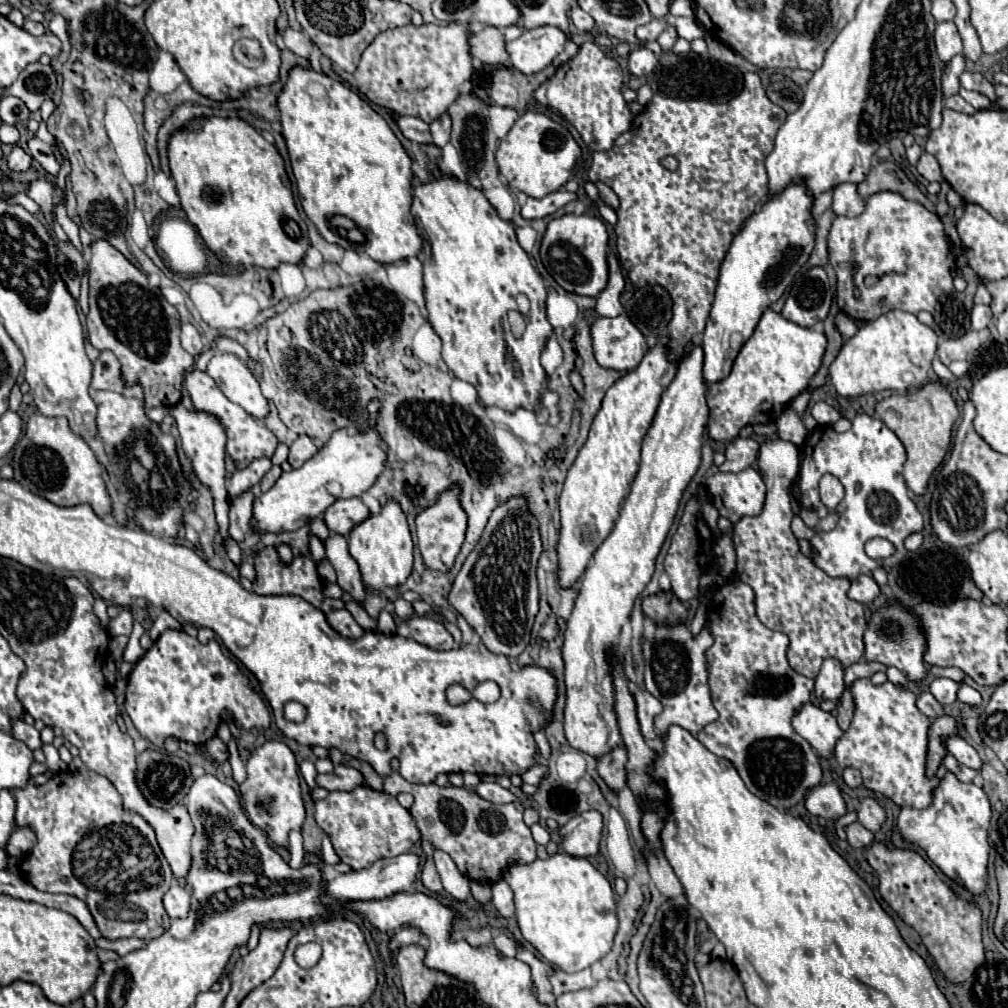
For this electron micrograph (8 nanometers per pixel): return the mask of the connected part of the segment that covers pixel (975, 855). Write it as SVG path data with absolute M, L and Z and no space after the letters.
M946 773L932 789L932 805L926 809L904 807L898 817L898 827L904 839L920 845L930 861L940 867L944 875L958 881L972 893L986 889L986 865L988 865L988 825L990 803L982 787L974 783L962 783L954 773Z

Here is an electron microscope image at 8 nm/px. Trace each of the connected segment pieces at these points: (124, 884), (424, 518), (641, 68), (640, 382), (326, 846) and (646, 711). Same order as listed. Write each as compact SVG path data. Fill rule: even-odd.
M84 767L82 773L56 773L44 785L36 785L34 779L30 779L26 787L14 789L12 793L16 799L16 827L26 827L36 835L36 845L22 861L20 871L38 891L66 893L86 901L90 913L98 915L94 921L100 933L108 939L136 937L150 941L162 935L162 919L164 931L170 927L170 917L162 907L162 897L172 883L170 865L158 849L154 829L150 829L138 813L122 809L122 797L118 797L118 791L110 785L110 781L106 781L106 777Z
M452 485L450 489L438 495L438 501L434 505L430 505L428 509L416 515L418 547L424 557L424 565L432 571L448 573L454 565L456 555L460 553L462 541L466 535L466 511L462 509L462 501L458 501L458 493L462 493L462 489L458 489L458 485Z
M638 45L638 49L632 49L630 51L630 57L628 57L628 71L634 73L634 75L648 75L652 73L652 69L656 67L658 59L656 55L644 47L644 45Z
M660 337L660 341L656 343L654 349L648 349L648 353L644 355L642 363L628 371L624 377L620 377L606 393L602 407L598 411L598 415L594 417L594 423L590 427L590 435L588 441L584 443L584 447L580 449L576 461L572 463L572 467L568 469L566 481L564 481L564 489L560 495L560 539L558 539L558 583L568 589L572 587L584 573L588 561L592 559L594 551L596 551L596 543L604 541L612 527L614 521L618 517L618 511L622 507L622 501L626 499L626 495L630 493L632 481L638 473L638 465L640 465L640 449L642 449L642 441L652 425L652 419L656 415L660 397L664 393L664 389L672 383L676 375L676 363L670 363L666 359L666 337Z
M326 835L321 843L322 853L324 856L324 860L327 864L335 865L340 861L338 855L334 855L334 848L330 841L330 838Z
M638 687L634 691L634 701L636 701L636 713L638 713L638 723L640 723L640 731L646 739L656 739L656 731L654 731L654 715L658 715L662 711L660 701L650 695L644 687Z

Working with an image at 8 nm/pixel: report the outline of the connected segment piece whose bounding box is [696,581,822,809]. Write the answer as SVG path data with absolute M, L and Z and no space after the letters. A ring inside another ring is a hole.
M728 581L712 591L706 627L714 635L714 645L706 651L706 657L710 663L712 701L720 717L696 737L714 755L728 759L754 795L778 809L788 809L802 801L808 789L822 779L818 755L792 727L794 713L810 699L814 679L790 669L786 661L788 637L770 631L758 621L754 591L742 581ZM728 717L734 717L738 727L732 727L726 721ZM778 739L788 743L762 743Z

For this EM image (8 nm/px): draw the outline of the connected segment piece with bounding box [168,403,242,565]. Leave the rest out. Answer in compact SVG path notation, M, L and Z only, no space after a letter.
M182 403L178 405L172 405L170 411L168 411L174 419L176 419L176 425L178 425L178 431L180 431L180 437L182 437L182 447L186 451L186 455L192 459L192 465L194 465L194 471L196 475L200 477L202 483L206 483L214 495L214 507L216 507L216 519L218 519L218 527L220 527L220 535L222 535L222 541L224 541L224 547L226 547L226 553L230 557L230 561L234 565L240 563L240 547L236 541L226 541L226 533L228 533L228 507L230 507L230 499L228 499L228 491L226 491L226 429L222 429L222 421L218 421L218 417L210 417L210 413L198 413L196 409L194 411L188 411Z

